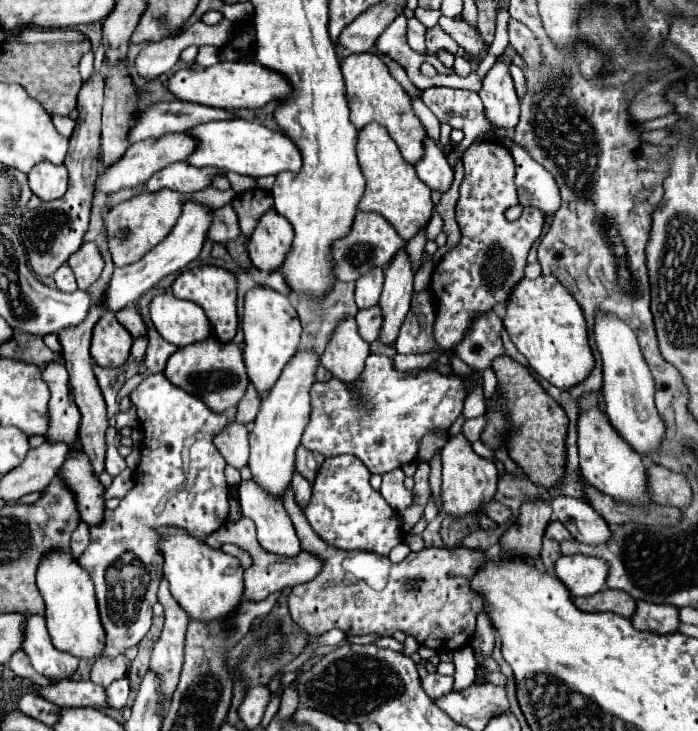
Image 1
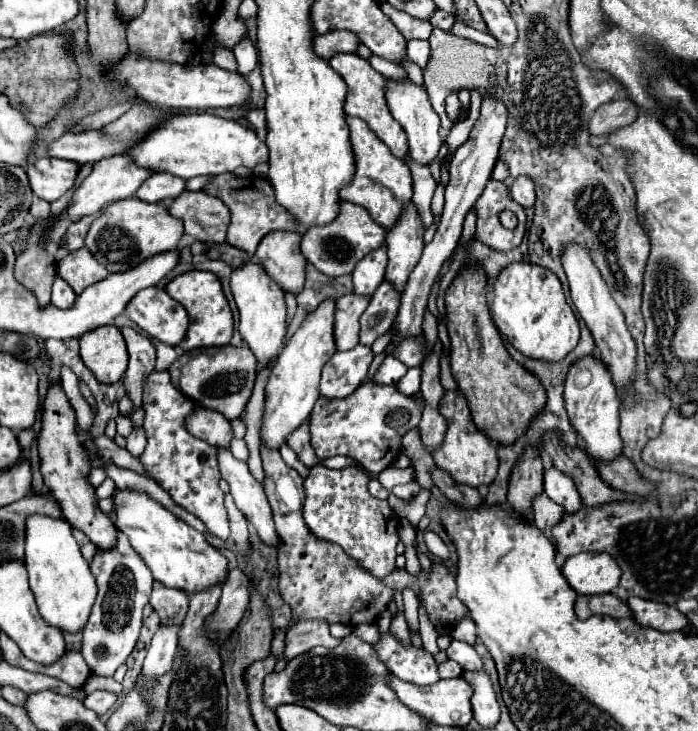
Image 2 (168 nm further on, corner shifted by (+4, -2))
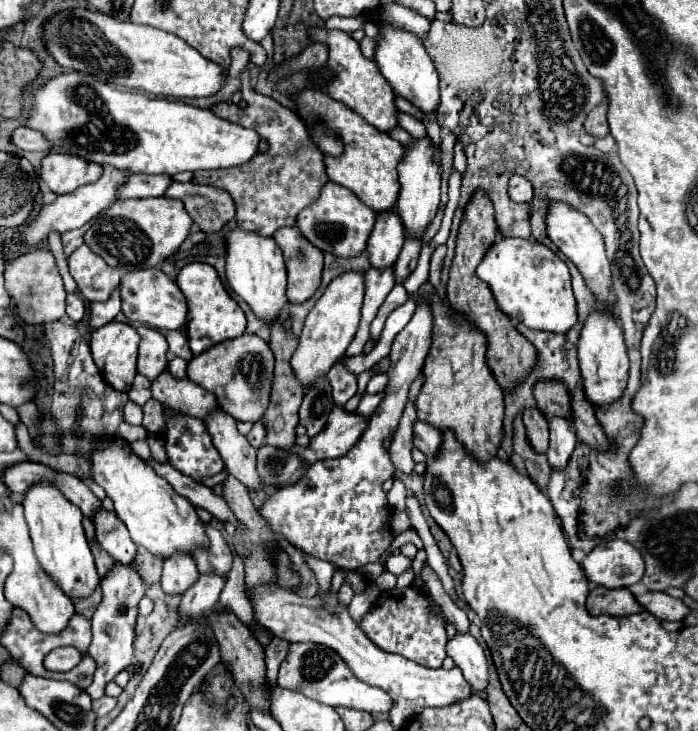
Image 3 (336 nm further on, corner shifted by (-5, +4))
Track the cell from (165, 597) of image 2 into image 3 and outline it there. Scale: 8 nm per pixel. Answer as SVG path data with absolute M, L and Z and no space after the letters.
M174 555L174 559L164 559L160 585L166 595L184 595L198 577L196 563L190 555Z

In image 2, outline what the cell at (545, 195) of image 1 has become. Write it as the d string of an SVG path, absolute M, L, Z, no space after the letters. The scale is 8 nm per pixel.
M517 177L511 183L509 193L521 207L533 207L535 203L535 187L533 181L529 181L529 177Z

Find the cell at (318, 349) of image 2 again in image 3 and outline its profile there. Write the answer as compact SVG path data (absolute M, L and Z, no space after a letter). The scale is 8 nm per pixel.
M354 271L334 277L326 287L326 291L322 293L322 297L316 301L314 309L308 313L302 335L298 337L298 347L290 359L294 375L304 389L312 387L316 379L324 377L330 371L330 367L340 357L344 357L350 341L354 339L360 319L360 307L362 307L362 291L364 291L362 283L364 283L364 275Z

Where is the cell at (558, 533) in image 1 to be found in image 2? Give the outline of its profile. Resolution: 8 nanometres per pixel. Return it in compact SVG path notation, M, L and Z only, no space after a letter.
M545 491L541 495L537 495L531 509L533 509L535 525L539 525L539 529L543 529L543 531L549 531L553 525L557 525L561 515L563 515L559 505L549 501L549 497L545 497Z

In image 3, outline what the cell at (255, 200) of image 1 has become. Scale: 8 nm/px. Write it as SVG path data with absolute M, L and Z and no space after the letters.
M258 93L244 95L244 101L248 103L246 109L222 103L212 107L212 111L224 119L230 119L232 123L254 127L254 131L258 131L268 141L268 151L254 155L254 159L242 167L230 167L230 171L196 171L192 181L228 191L236 203L238 227L242 231L254 231L262 237L272 237L278 227L296 225L298 213L318 199L320 189L330 179L326 175L322 153L314 151L310 143L304 143L306 127L298 111L286 109L274 99Z

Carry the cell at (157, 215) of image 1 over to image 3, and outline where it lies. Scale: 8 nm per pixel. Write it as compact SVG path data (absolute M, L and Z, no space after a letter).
M144 197L144 199L118 199L102 215L98 215L92 227L84 235L84 243L106 259L112 267L128 273L140 269L152 269L164 259L174 255L182 241L190 235L192 219L178 199L170 197Z

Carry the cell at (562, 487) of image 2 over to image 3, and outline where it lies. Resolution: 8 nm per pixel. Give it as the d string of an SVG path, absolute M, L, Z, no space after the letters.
M568 419L550 421L550 449L546 453L552 469L566 469L570 455L576 447L576 433L570 429Z

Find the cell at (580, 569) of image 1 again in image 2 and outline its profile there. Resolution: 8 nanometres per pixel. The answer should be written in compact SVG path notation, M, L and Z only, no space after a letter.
M581 553L573 555L563 565L567 583L579 595L613 593L621 579L621 569L609 553Z

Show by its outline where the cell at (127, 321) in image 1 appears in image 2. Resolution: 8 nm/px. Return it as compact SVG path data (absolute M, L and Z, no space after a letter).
M123 327L121 333L127 341L127 351L129 351L129 369L123 377L123 387L133 401L133 407L137 409L143 399L145 377L155 371L157 353L155 353L153 343L147 337L143 337L141 333L137 333L135 329Z

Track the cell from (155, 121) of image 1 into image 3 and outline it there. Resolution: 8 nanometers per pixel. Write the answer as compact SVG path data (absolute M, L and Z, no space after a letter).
M20 127L12 133L12 141L16 143L16 147L24 149L24 151L40 151L40 153L50 153L54 149L54 143L48 141L48 137L42 131L36 129L28 129L28 127Z

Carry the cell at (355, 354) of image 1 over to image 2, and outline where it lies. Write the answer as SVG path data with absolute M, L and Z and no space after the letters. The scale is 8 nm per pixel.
M347 293L337 299L335 313L335 345L337 351L347 351L359 345L359 317L367 309L371 297L357 297Z

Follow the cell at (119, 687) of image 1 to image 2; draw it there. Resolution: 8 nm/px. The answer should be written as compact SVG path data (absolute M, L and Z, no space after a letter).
M95 691L95 693L87 695L83 703L85 703L87 709L95 711L97 715L103 715L103 713L107 713L107 711L115 705L115 701L117 701L117 695L113 695L113 693L107 693L107 691Z

